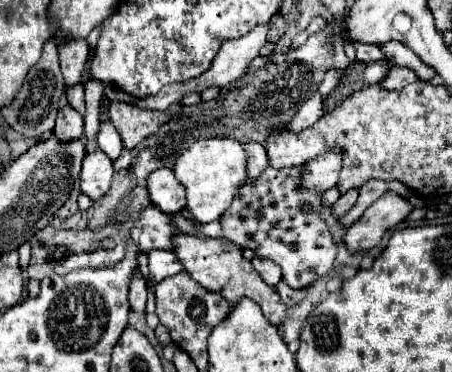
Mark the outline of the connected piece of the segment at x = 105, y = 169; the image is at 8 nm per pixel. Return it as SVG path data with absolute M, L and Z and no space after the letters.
M94 148L92 152L86 154L82 162L82 172L80 172L80 190L90 196L92 200L102 198L112 182L112 160L100 150Z

